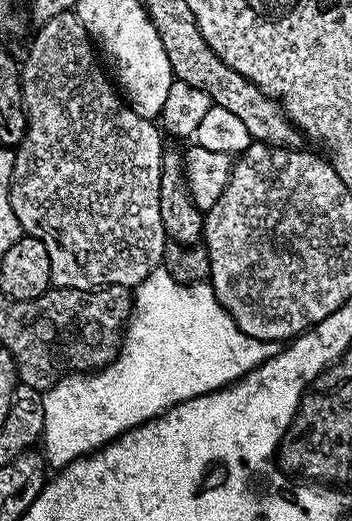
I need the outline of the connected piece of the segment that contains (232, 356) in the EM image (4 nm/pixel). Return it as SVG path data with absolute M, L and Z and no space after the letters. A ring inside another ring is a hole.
M163 266L158 267L146 274L142 283L135 285L132 315L124 329L119 354L106 367L87 374L64 376L43 393L42 455L47 467L59 470L70 462L83 460L112 440L117 440L124 432L156 419L175 404L227 388L273 355L274 348L269 341L250 338L250 334L236 325L234 318L230 318L230 314L218 302L211 283L179 284Z

